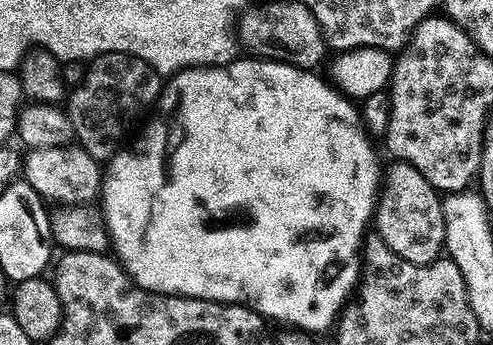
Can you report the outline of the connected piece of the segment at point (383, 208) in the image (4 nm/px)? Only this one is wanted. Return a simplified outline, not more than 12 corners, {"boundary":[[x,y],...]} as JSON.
{"boundary":[[411,163],[384,170],[375,231],[407,263],[442,256],[442,194]]}

